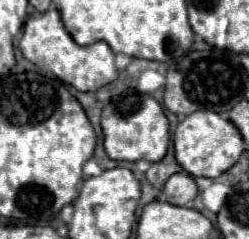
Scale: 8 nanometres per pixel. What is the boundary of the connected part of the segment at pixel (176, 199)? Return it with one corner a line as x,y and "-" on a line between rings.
172,174
172,178
168,178
168,182
164,184
164,196
170,204
174,206
188,206
194,198
196,198
196,182
190,174

